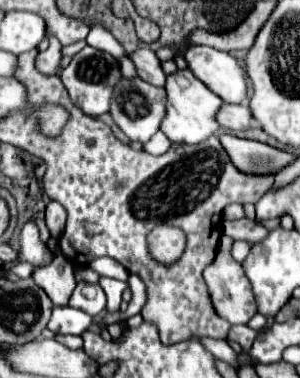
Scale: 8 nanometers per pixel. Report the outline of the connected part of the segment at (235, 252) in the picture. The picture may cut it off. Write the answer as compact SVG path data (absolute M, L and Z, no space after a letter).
M237 240L237 242L233 242L233 246L231 246L231 256L233 256L237 262L243 262L245 256L249 254L249 248L251 248L249 242Z

